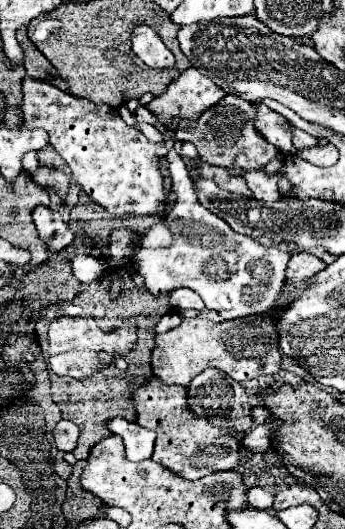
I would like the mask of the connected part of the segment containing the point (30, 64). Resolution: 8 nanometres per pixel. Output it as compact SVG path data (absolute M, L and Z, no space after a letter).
M27 25L19 27L17 31L17 41L25 53L25 71L27 75L33 75L39 81L47 81L63 91L67 91L67 83L59 77L57 69L43 57L43 53L33 45L33 41L27 37Z

